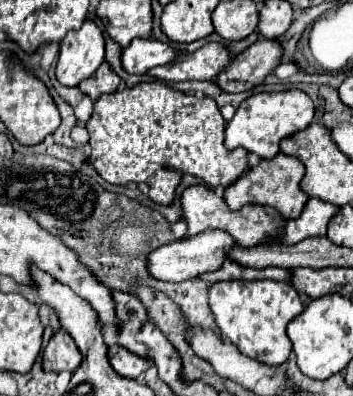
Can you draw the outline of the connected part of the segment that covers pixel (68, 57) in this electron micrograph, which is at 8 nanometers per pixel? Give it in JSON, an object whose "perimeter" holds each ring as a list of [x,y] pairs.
{"perimeter":[[[86,19],[80,29],[68,31],[60,45],[56,77],[66,87],[76,87],[82,79],[94,75],[104,61],[104,35],[102,29]]]}

